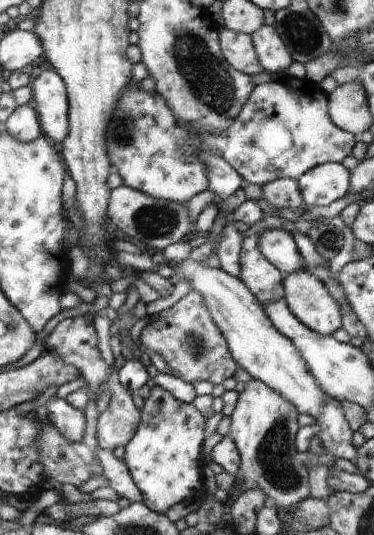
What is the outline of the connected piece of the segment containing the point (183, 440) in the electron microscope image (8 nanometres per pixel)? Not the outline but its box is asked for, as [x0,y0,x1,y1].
[123,385,206,515]

